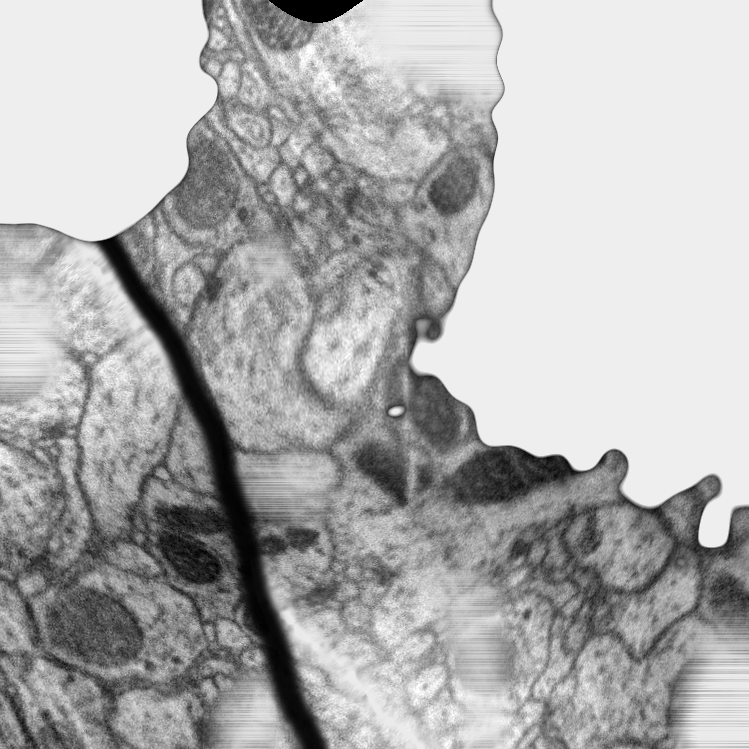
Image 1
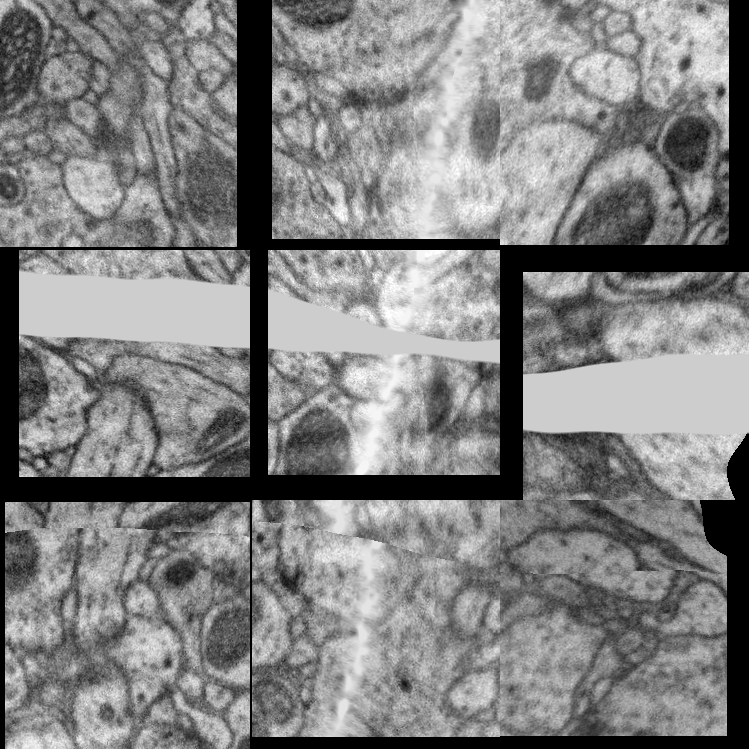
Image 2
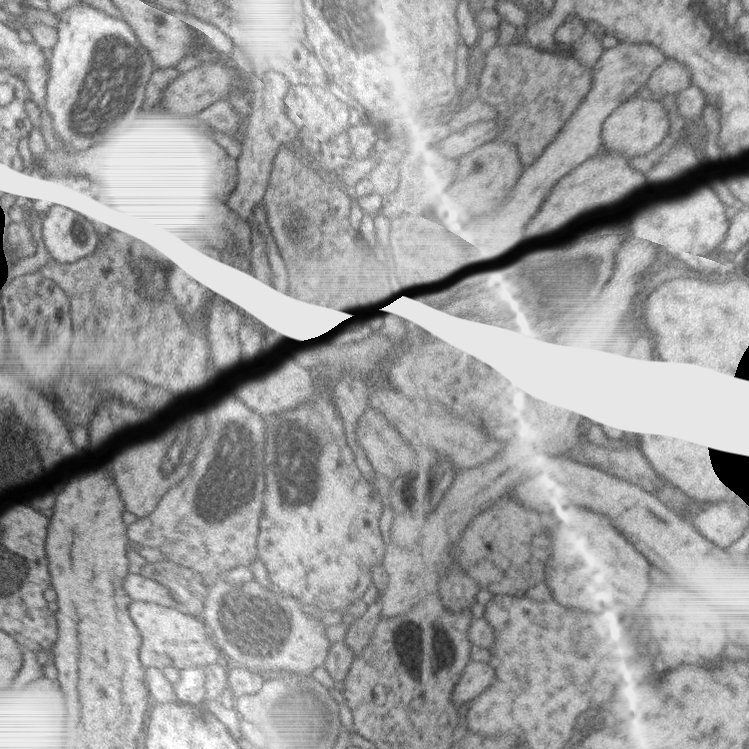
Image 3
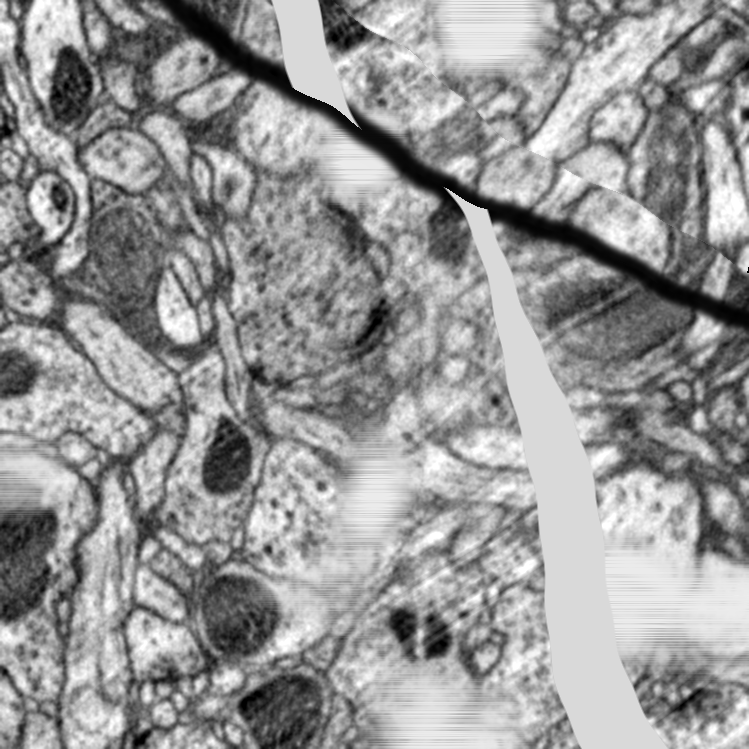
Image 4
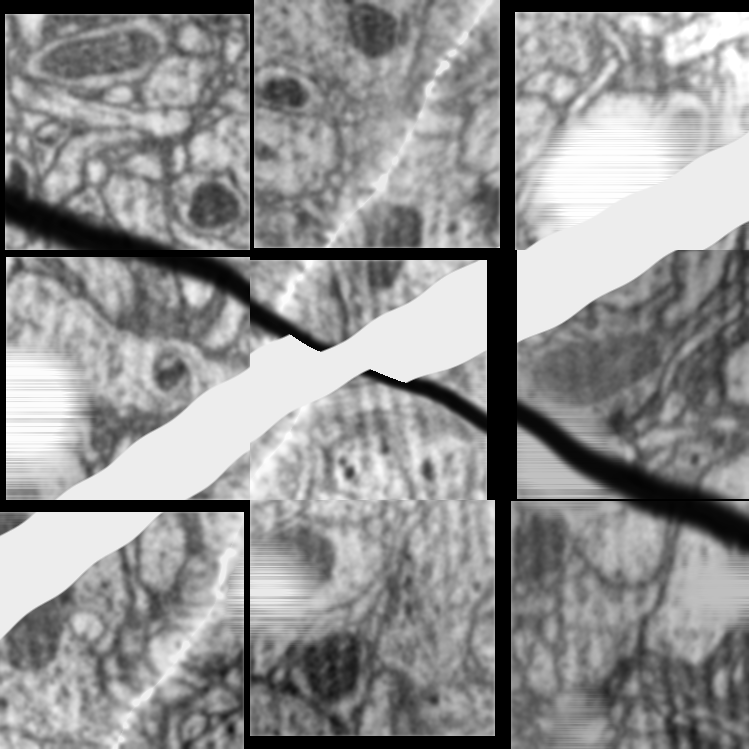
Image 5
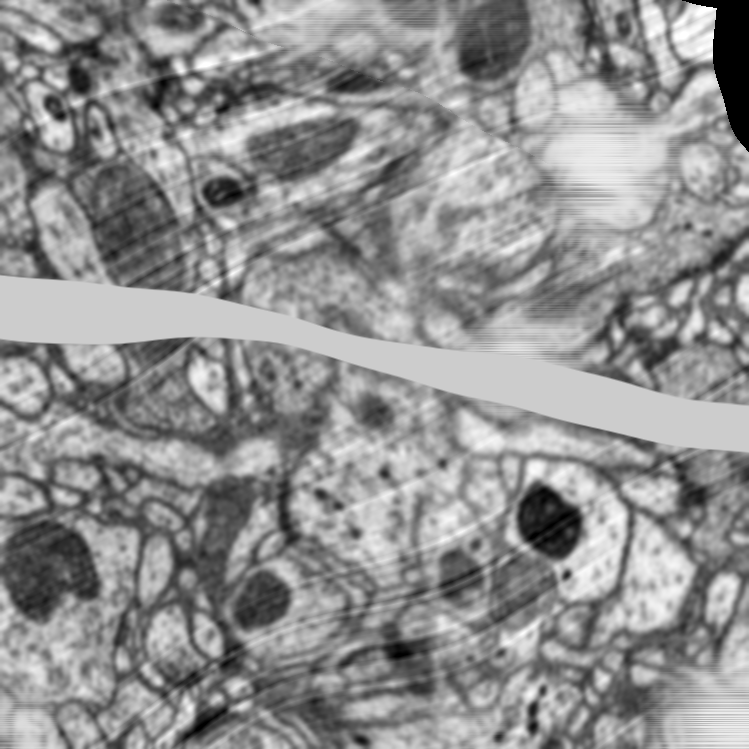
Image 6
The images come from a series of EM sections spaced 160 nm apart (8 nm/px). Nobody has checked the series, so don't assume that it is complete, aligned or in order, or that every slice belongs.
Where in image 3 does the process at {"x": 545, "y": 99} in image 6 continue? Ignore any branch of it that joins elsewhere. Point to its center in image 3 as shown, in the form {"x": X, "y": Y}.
{"x": 489, "y": 174}

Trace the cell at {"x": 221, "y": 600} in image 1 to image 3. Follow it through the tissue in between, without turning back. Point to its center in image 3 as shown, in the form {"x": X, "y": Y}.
{"x": 183, "y": 582}

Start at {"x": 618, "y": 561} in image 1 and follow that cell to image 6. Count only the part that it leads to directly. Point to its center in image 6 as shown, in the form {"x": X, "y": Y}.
{"x": 572, "y": 516}

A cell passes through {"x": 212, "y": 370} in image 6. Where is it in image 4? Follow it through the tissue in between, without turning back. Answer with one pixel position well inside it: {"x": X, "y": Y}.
{"x": 177, "y": 319}

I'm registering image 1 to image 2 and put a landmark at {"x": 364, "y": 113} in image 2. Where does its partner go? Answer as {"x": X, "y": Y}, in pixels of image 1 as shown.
{"x": 332, "y": 126}

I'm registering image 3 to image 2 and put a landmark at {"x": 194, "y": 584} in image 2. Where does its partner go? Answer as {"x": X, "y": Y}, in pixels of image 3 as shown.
{"x": 174, "y": 579}

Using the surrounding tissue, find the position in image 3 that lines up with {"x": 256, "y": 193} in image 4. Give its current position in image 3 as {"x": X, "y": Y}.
{"x": 305, "y": 199}

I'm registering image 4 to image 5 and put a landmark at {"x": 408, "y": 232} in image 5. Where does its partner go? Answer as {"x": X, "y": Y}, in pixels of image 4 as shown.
{"x": 459, "y": 225}

